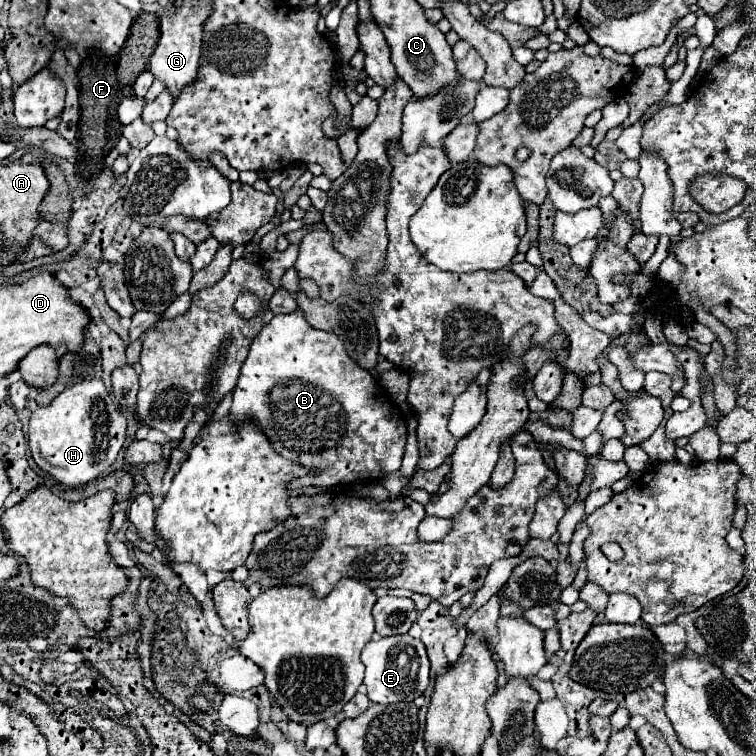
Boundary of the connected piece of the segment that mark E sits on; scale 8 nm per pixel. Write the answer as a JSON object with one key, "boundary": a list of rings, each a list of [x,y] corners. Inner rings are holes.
{"boundary":[[[409,635],[379,637],[365,645],[361,653],[365,669],[363,685],[367,687],[367,697],[379,705],[391,705],[399,701],[415,701],[429,687],[429,659],[425,645]]]}

